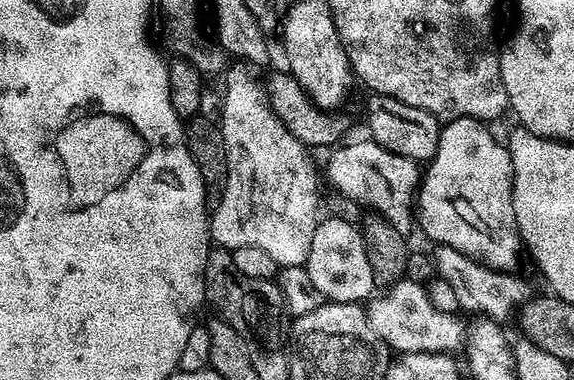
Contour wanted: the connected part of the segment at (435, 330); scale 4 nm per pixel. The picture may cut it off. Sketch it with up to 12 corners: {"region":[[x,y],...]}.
{"region":[[400,280],[365,306],[395,354],[463,348],[464,325]]}

